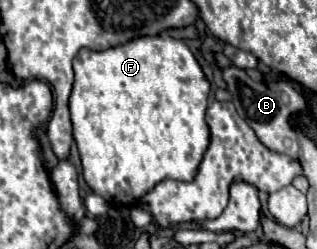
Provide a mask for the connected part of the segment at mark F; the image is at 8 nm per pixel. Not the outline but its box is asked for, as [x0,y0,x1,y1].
[69,36,209,204]

